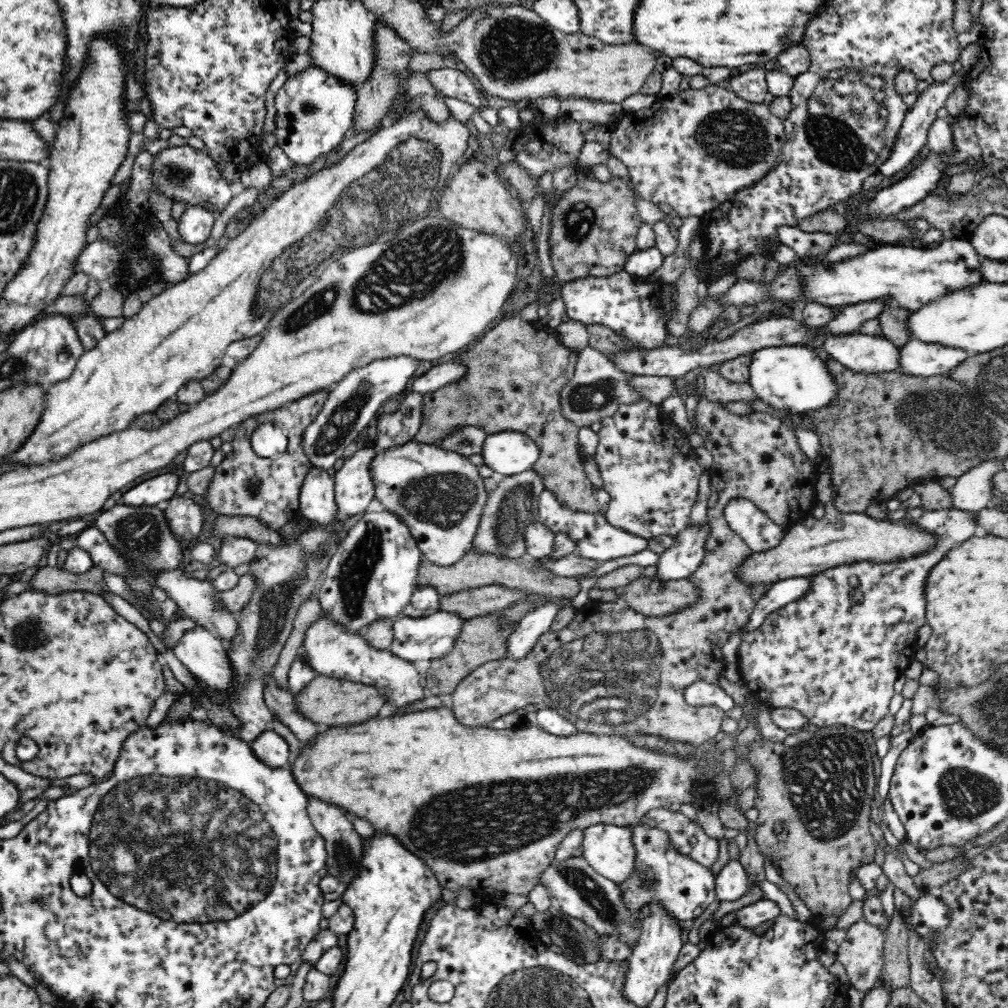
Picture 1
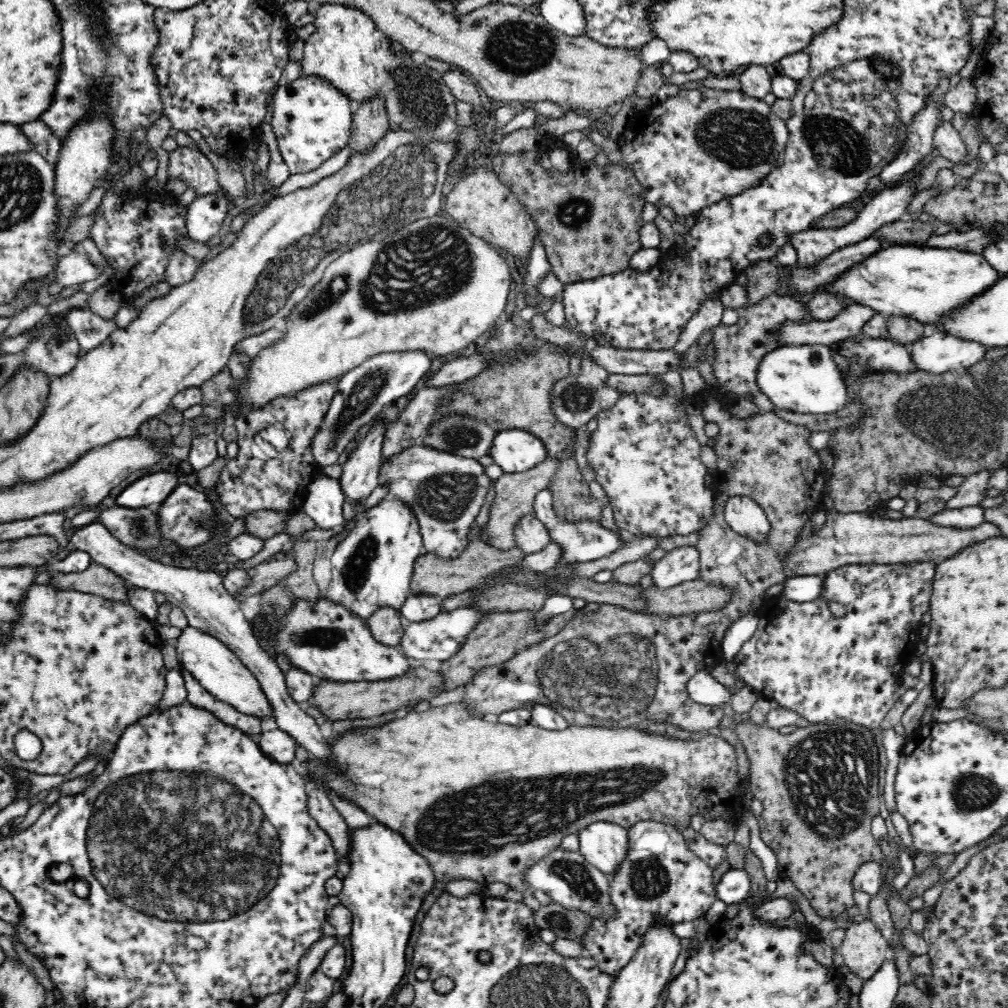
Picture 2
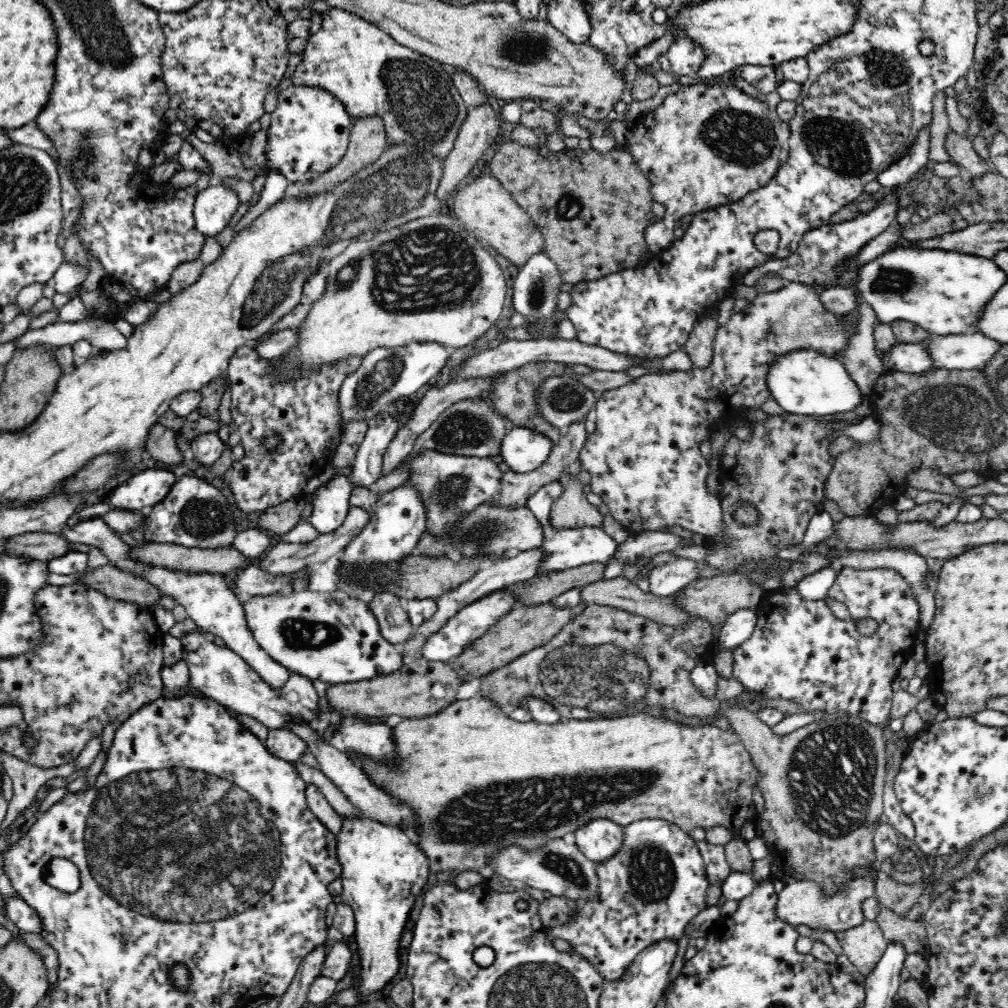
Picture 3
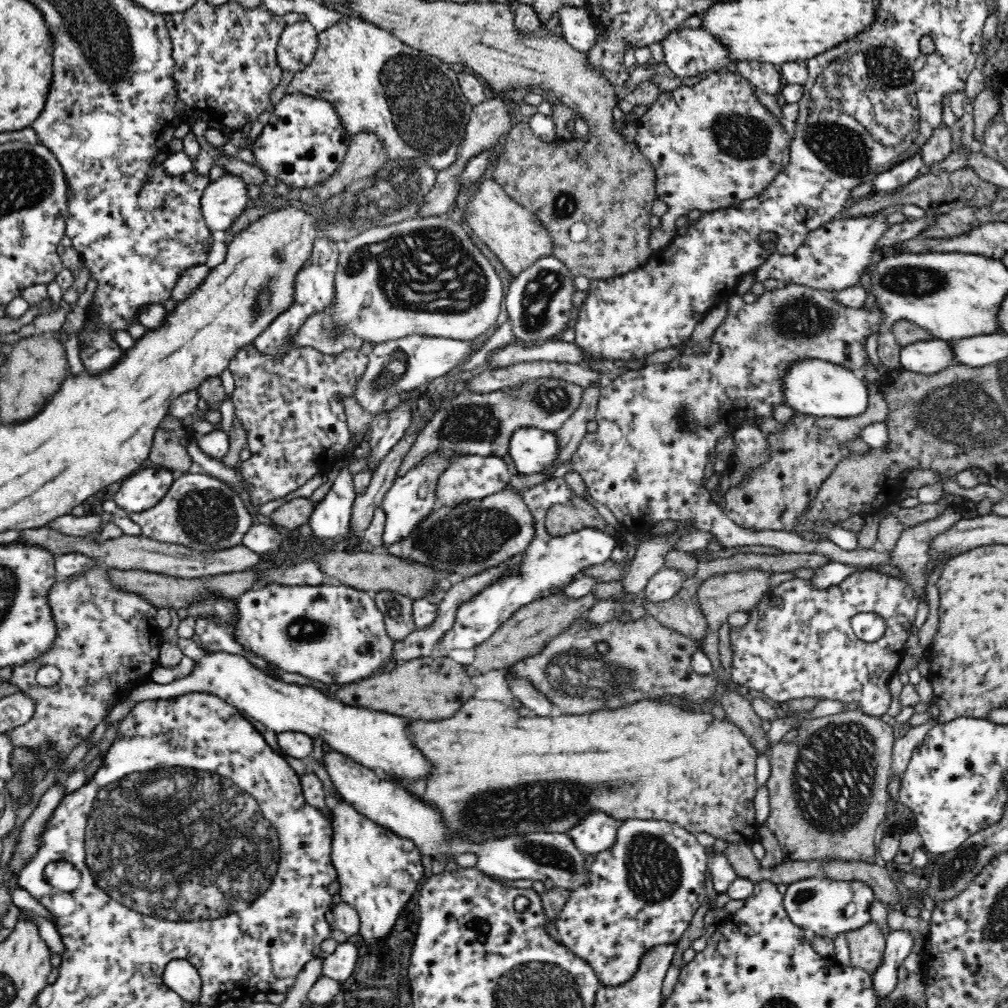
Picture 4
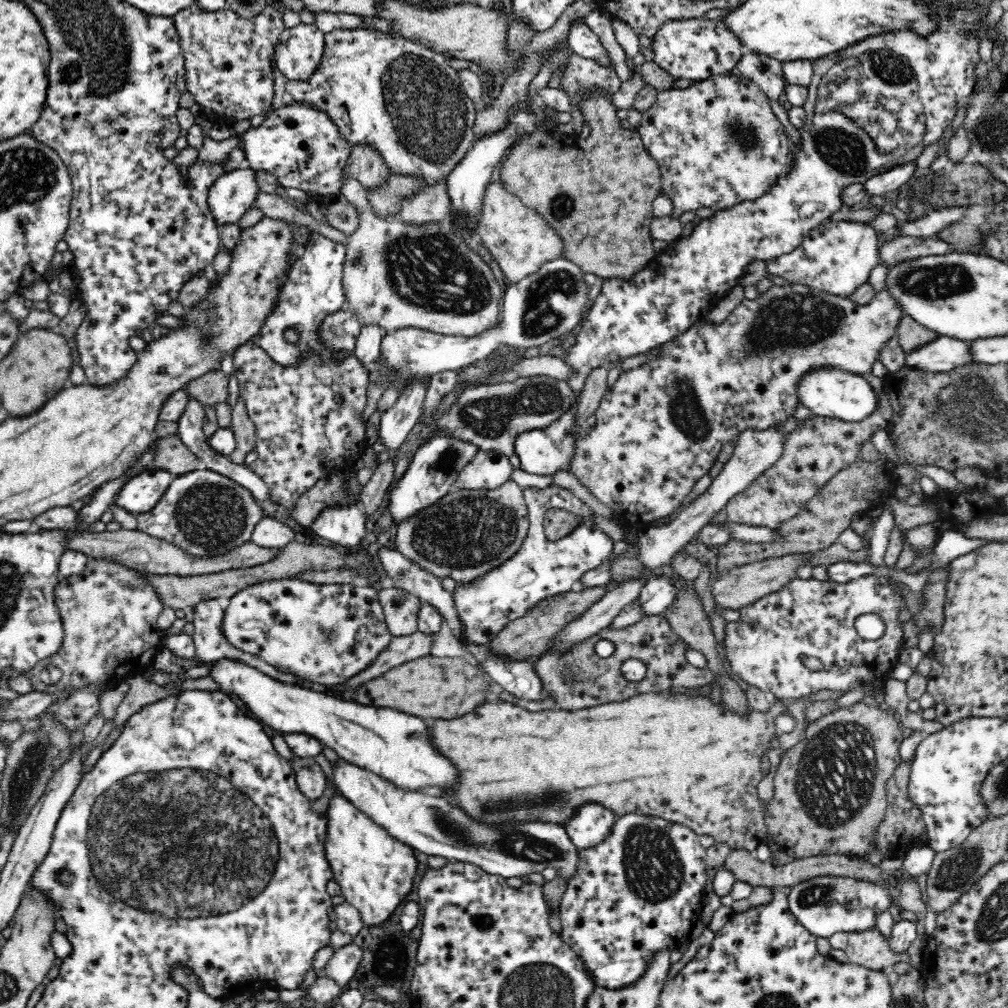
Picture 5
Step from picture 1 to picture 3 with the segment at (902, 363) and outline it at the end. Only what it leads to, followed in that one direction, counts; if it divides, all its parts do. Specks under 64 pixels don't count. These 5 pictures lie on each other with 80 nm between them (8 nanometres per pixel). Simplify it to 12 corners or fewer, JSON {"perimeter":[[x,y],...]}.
{"perimeter":[[980,333],[932,334],[932,368],[982,369],[1002,345]]}

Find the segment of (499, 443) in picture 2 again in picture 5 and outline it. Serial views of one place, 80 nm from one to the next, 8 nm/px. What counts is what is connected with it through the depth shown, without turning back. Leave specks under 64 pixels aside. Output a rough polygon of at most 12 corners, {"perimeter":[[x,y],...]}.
{"perimeter":[[576,403],[559,421],[520,432],[514,453],[530,474],[569,469]]}

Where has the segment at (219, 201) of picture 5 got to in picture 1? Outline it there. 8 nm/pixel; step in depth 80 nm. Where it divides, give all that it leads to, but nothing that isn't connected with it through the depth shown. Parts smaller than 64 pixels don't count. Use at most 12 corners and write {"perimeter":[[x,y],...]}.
{"perimeter":[[187,208],[177,222],[184,243],[198,245],[210,237],[215,215]]}

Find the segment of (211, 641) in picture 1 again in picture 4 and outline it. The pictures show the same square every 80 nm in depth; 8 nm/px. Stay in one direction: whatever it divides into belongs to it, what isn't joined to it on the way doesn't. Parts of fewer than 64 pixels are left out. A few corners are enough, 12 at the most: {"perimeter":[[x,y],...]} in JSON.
{"perimeter":[[177,640],[184,680],[137,686],[145,700],[218,696],[263,729],[322,738],[391,778],[428,776],[405,718],[273,680],[246,657]]}

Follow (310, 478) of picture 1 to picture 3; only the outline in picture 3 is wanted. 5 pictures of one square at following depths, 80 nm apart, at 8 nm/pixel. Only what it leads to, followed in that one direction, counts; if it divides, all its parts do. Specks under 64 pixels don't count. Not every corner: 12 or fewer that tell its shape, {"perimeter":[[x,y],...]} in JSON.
{"perimeter":[[346,475],[332,477],[303,499],[321,534],[340,528],[351,507]]}

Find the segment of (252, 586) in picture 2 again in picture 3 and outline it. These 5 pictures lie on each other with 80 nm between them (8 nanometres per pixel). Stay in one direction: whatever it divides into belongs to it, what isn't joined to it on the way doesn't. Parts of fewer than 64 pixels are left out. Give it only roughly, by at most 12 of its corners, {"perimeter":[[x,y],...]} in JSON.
{"perimeter":[[350,507],[340,528],[307,543],[274,544],[258,562],[270,575],[294,574],[338,556],[368,522]]}

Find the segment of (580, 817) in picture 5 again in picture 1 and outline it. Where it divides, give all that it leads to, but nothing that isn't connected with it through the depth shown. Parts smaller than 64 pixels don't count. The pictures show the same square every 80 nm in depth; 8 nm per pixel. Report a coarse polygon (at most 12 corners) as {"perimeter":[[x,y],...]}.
{"perimeter":[[630,827],[585,828],[587,863],[617,885],[633,873]]}

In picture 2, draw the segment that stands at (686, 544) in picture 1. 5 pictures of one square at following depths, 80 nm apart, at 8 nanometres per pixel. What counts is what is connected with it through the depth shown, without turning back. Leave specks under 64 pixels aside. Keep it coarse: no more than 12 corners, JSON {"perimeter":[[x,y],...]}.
{"perimeter":[[682,545],[655,564],[653,583],[670,588],[698,579],[700,553]]}

